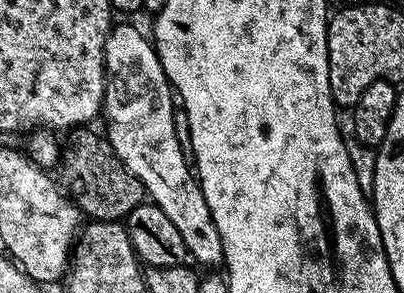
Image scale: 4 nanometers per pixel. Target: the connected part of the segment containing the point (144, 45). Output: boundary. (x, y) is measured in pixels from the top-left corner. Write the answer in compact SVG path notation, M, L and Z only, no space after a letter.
M115 24L104 43L106 64L106 94L102 100L106 129L104 136L112 151L140 179L146 188L146 197L172 219L184 239L184 247L193 264L221 266L224 247L216 223L212 223L212 211L204 199L204 191L192 165L185 161L180 151L173 113L176 94L170 80L164 75L164 67L154 49L153 40L146 37L134 25Z

